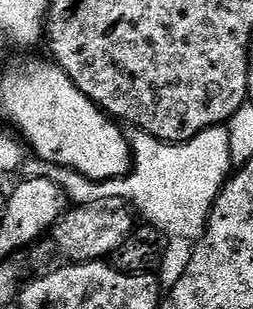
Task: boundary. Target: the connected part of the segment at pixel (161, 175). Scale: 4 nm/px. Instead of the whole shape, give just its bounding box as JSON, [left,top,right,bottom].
[31,126,234,290]

